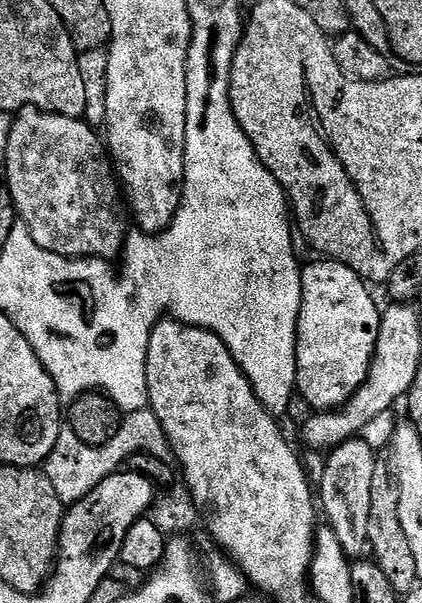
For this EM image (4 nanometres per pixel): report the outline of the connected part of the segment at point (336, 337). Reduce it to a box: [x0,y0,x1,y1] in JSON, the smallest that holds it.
[296,259,382,411]

